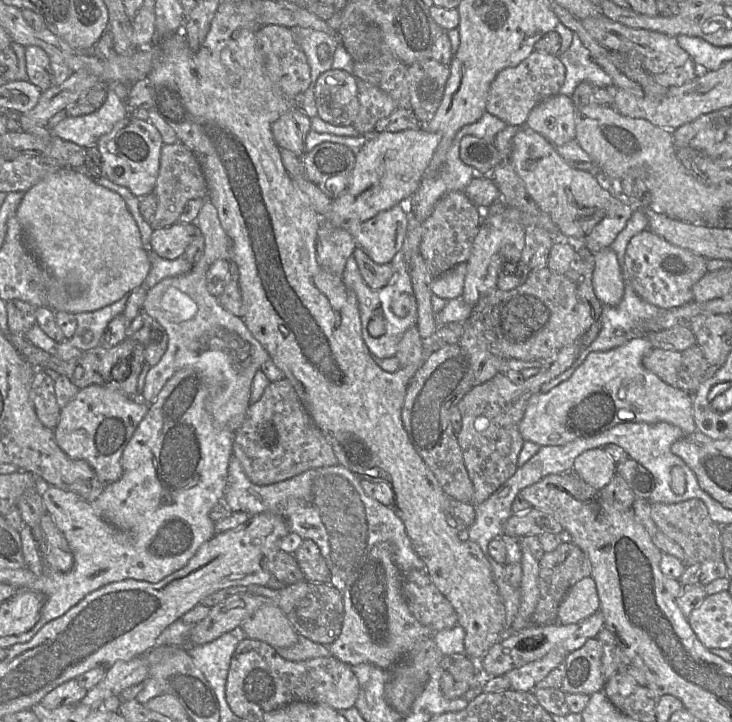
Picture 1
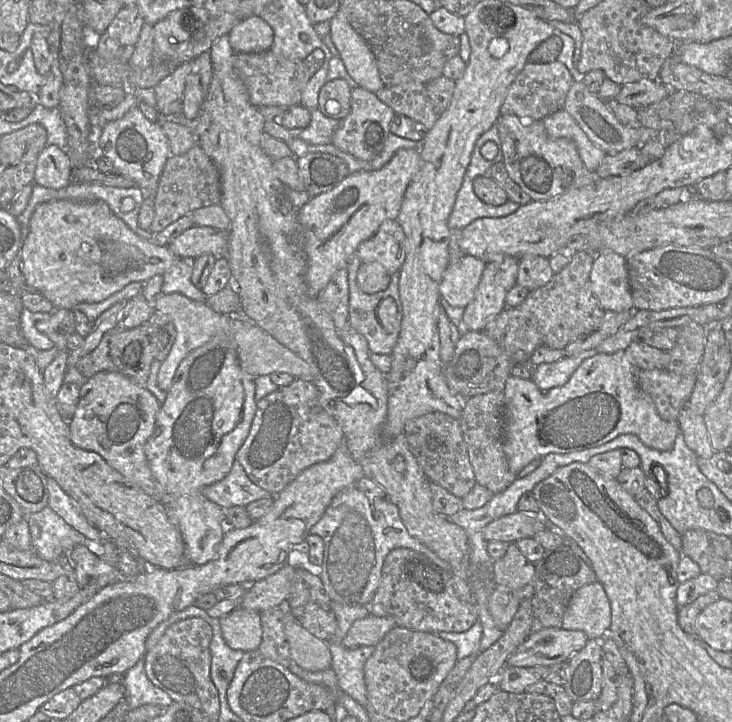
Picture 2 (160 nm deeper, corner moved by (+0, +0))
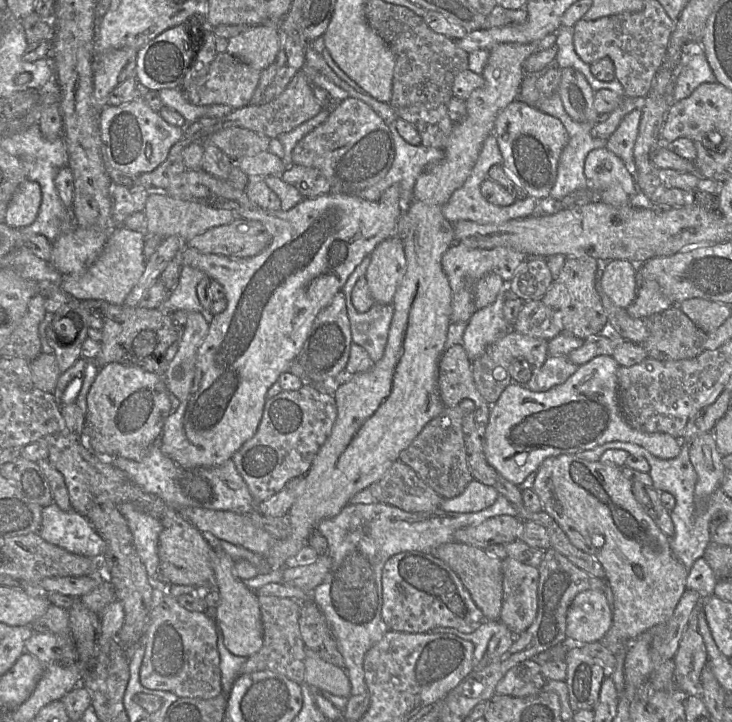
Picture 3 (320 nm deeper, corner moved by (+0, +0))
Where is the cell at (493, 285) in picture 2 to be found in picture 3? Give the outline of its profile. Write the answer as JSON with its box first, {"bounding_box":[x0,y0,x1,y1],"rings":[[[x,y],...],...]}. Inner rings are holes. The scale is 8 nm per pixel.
{"bounding_box":[462,291,511,361],"rings":[[[507,291],[499,293],[493,303],[477,309],[467,323],[462,344],[472,361],[510,331],[511,326],[504,317],[504,304],[509,294]]]}

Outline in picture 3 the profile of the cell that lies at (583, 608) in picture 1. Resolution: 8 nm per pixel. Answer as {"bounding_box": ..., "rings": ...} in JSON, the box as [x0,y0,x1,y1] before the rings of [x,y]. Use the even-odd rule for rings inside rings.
{"bounding_box":[567,590,613,644],"rings":[[[603,590],[576,595],[567,612],[567,639],[575,644],[600,641],[612,625],[613,613]]]}

